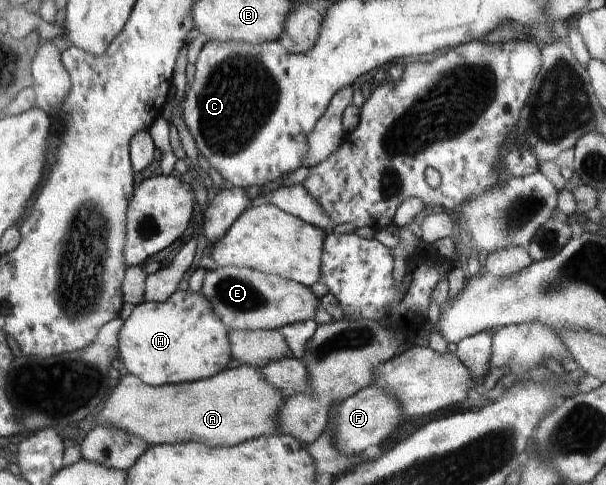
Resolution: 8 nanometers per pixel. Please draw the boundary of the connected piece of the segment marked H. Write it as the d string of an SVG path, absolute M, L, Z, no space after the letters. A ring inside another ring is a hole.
M176 290L166 301L144 301L133 307L118 332L124 373L139 377L149 386L211 378L225 370L233 358L229 329L215 316L210 301L200 291Z

